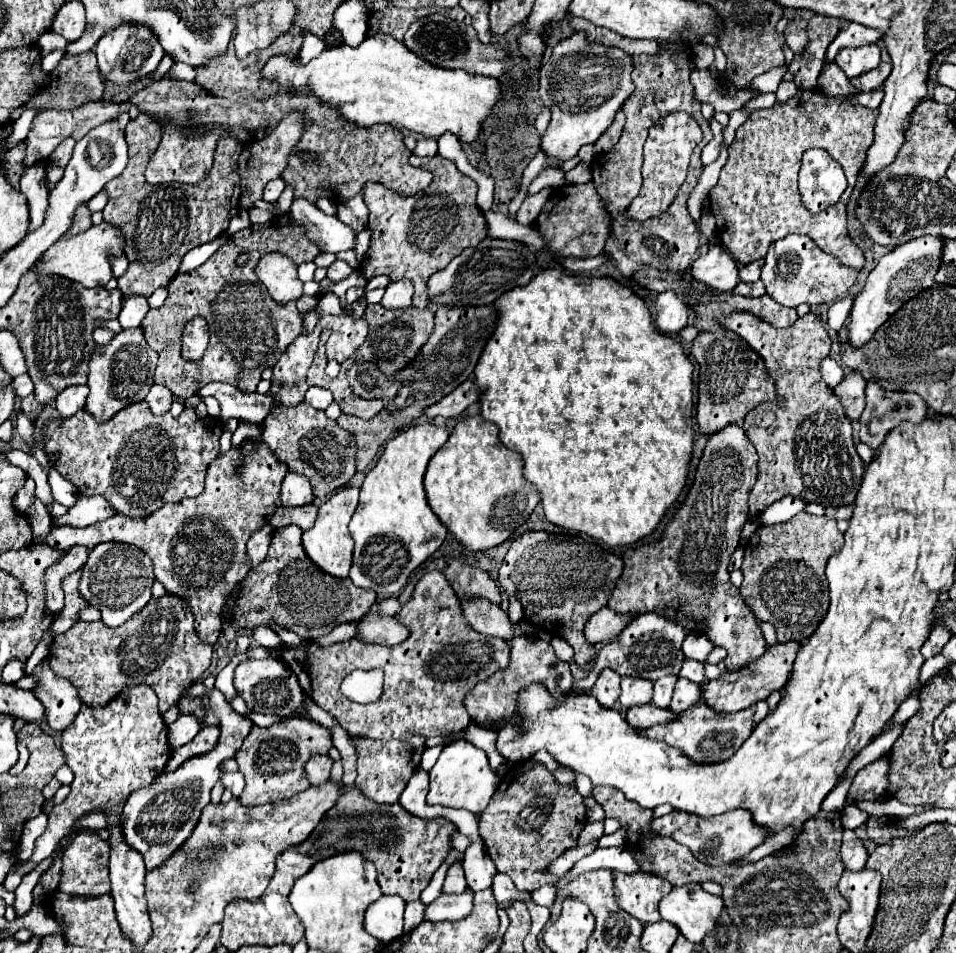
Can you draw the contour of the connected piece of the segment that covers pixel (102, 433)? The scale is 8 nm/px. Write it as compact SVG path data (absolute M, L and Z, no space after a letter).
M145 400L127 406L121 414L115 414L109 422L93 422L93 416L87 410L75 414L73 418L55 422L49 420L41 428L43 444L49 454L57 452L57 470L59 474L75 484L79 494L85 496L103 496L117 514L127 518L147 518L167 502L181 502L183 498L193 498L203 492L203 480L209 464L219 454L219 436L223 432L223 422L219 418L199 418L195 408L185 408L179 418L173 418L169 412L153 416Z

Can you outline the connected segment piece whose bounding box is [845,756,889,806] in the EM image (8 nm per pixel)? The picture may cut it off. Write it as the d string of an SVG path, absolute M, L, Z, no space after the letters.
M883 756L871 764L867 764L865 768L861 768L851 782L845 806L855 804L859 800L877 800L881 794L885 794L885 790L887 790L885 774L889 772L887 766L889 766L887 756Z

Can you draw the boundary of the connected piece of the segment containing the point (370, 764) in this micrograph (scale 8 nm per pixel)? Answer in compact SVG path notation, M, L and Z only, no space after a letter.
M413 736L407 742L401 740L389 740L389 742L377 742L377 740L365 740L365 738L353 738L357 746L357 770L359 776L355 780L355 788L361 790L369 800L379 804L395 804L407 786L407 780L421 764L421 754L425 750L425 738Z

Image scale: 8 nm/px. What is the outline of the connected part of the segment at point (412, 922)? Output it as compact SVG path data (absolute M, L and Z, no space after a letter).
M420 900L412 901L406 904L404 911L403 933L411 932L413 928L423 921L423 914L427 906Z

